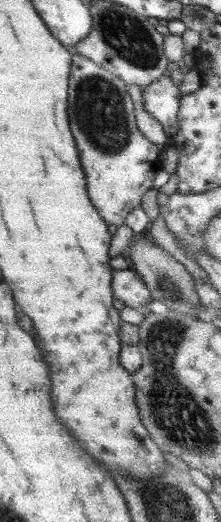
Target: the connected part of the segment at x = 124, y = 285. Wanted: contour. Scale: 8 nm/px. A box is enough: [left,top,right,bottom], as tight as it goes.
[114,267,153,316]

